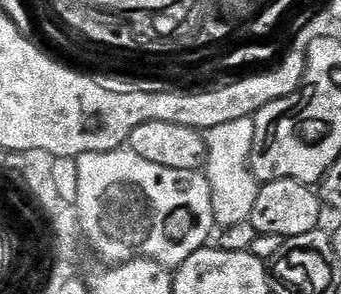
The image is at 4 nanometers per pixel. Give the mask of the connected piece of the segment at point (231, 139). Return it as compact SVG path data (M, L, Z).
M254 117L233 120L230 124L217 124L217 128L209 128L205 132L205 137L207 139L205 173L211 185L211 192L215 195L213 212L216 227L226 228L233 224L250 222L261 185L251 171L251 153L255 147Z

